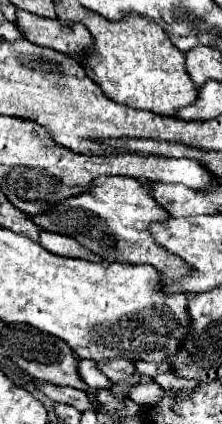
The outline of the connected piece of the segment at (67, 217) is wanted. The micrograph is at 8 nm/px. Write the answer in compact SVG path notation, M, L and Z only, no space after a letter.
M103 175L93 181L89 191L63 199L41 215L29 215L29 219L43 231L55 231L73 237L109 263L123 261L153 265L165 281L175 281L191 271L185 261L181 261L177 255L171 255L169 251L163 251L163 247L159 247L149 235L149 225L169 219L169 215L149 195L147 185L139 179Z

